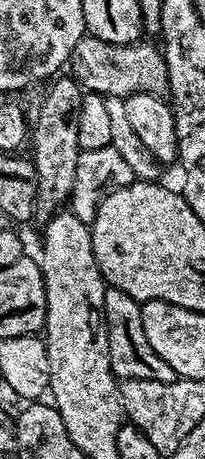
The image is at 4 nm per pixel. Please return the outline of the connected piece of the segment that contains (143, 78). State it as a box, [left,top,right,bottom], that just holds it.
[69,35,167,97]

